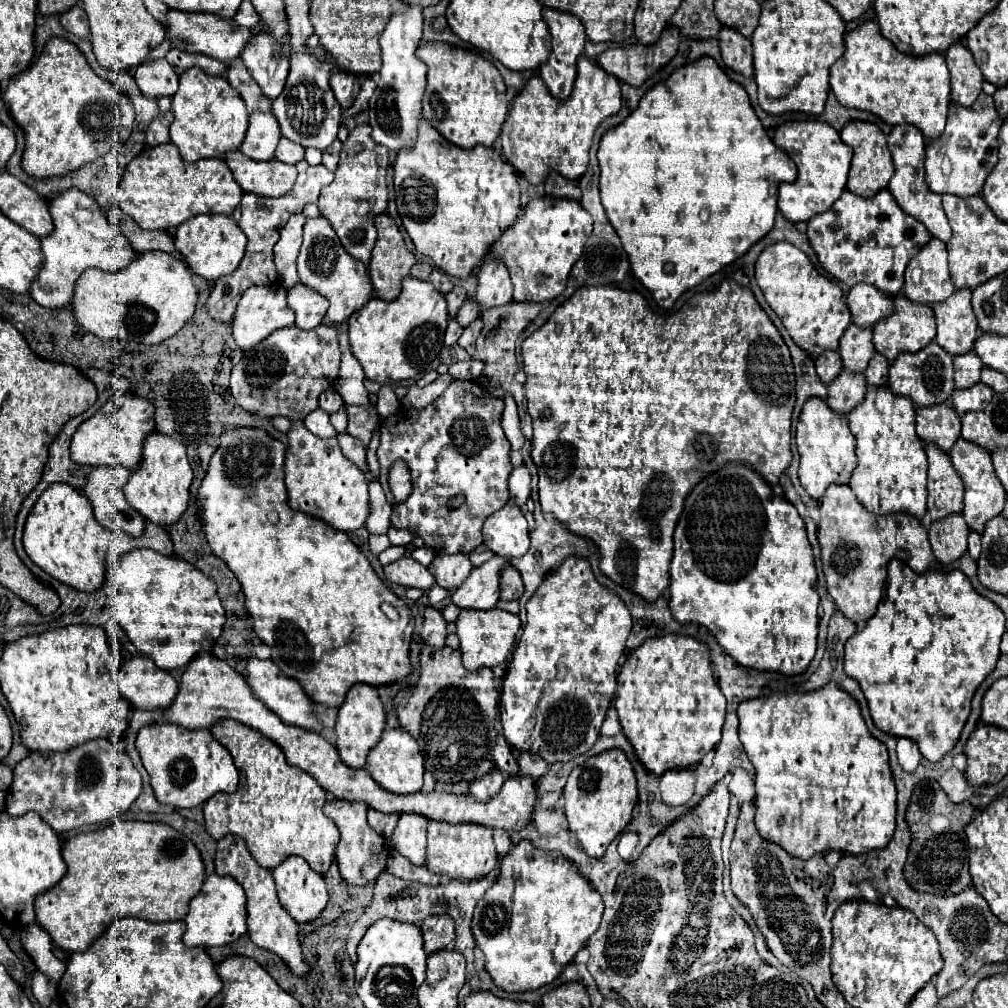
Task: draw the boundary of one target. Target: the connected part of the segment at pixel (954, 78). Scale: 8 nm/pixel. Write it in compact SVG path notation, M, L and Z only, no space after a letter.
M956 42L946 50L944 58L946 58L948 70L950 70L952 102L956 102L960 106L972 106L976 102L978 94L982 92L984 78L982 78L980 68L974 62L970 50L962 42Z

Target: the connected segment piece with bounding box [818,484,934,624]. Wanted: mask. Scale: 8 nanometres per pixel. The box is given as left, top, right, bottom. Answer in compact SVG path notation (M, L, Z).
M832 484L824 498L820 500L820 530L818 530L818 542L822 548L822 564L824 564L824 574L826 574L826 588L828 594L832 596L836 608L850 618L852 622L866 622L876 614L876 606L880 602L880 594L886 584L886 572L888 572L888 562L892 558L902 560L916 572L926 572L934 560L930 542L928 542L928 530L924 524L920 524L914 516L910 514L886 514L886 516L874 516L870 514L854 496L850 486L838 486Z

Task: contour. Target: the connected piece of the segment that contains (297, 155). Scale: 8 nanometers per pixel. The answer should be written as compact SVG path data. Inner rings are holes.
M280 138L278 142L278 148L276 148L276 154L274 158L278 158L280 162L288 162L288 164L296 164L304 158L304 148L302 146L296 146L296 142L288 142L288 138Z

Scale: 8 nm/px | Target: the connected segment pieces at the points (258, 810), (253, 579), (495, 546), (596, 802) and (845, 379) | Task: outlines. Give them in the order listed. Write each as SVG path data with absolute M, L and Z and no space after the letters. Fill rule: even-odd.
M222 720L212 728L212 734L232 754L232 758L236 758L236 766L240 772L240 786L234 794L214 794L204 804L204 822L212 840L220 840L226 834L236 834L246 840L250 854L262 868L272 870L284 858L294 854L294 856L302 856L312 870L324 876L334 860L334 852L340 836L336 824L322 812L322 806L326 802L326 790L308 772L290 766L278 744L264 738L262 734L258 734L258 730L246 724L234 720Z
M238 428L224 432L220 448L212 456L198 490L200 514L210 550L222 558L238 578L254 632L270 646L272 662L276 662L288 678L298 680L316 704L338 708L354 684L388 686L402 682L412 672L408 652L414 620L408 606L378 578L368 558L346 532L288 506L284 454L286 446L264 430ZM382 602L392 604L400 612L400 618L390 620L380 608Z
M506 504L496 514L488 516L482 528L484 544L498 556L522 556L530 548L528 524L518 506Z
M622 750L602 752L598 756L588 758L570 772L562 796L568 830L576 836L580 848L588 856L602 858L608 844L632 820L632 808L636 806L638 800L634 770Z
M844 368L840 376L832 384L828 384L826 404L830 406L830 410L838 414L848 414L864 400L864 396L866 396L864 376Z

